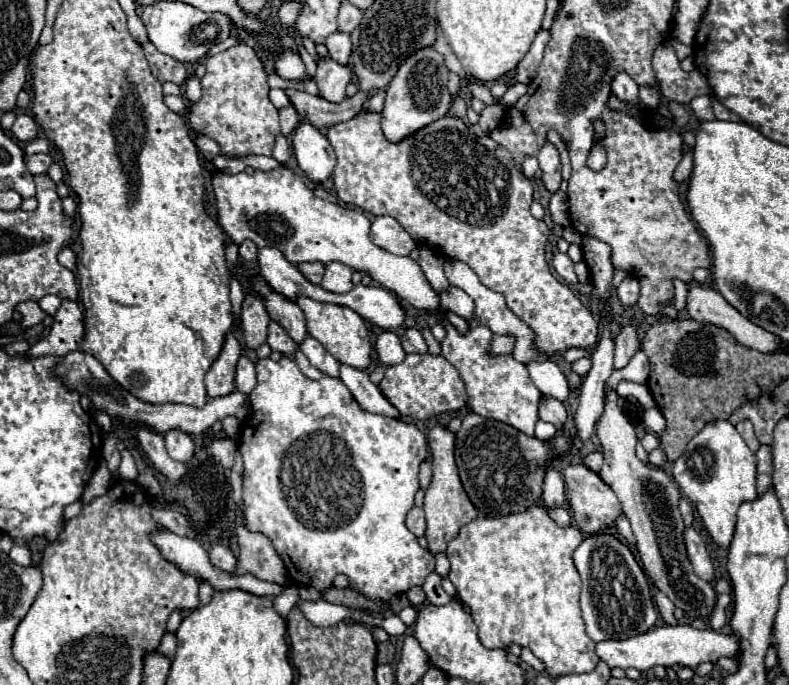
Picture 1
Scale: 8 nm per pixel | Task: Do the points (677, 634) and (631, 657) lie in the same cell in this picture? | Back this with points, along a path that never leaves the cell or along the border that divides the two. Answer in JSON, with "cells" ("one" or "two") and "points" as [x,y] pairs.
{"cells":"one","points":[[647,647]]}

